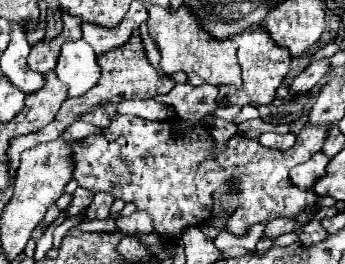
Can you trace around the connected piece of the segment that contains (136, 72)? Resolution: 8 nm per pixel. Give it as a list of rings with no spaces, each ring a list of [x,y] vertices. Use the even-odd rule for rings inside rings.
[[[138,29],[132,33],[130,41],[128,41],[124,47],[118,47],[118,49],[112,49],[112,51],[104,53],[98,61],[100,61],[100,65],[102,65],[102,63],[104,63],[104,65],[110,63],[110,69],[116,69],[116,73],[104,75],[104,79],[102,79],[98,85],[94,85],[84,97],[68,99],[68,101],[62,105],[58,117],[66,119],[68,125],[70,125],[72,121],[76,121],[76,119],[86,111],[86,109],[84,109],[84,103],[88,103],[88,107],[94,109],[94,107],[104,105],[104,103],[120,103],[122,99],[152,99],[154,95],[158,95],[158,93],[168,93],[168,91],[172,89],[172,85],[164,85],[164,83],[162,83],[164,73],[156,71],[156,69],[150,65],[146,53],[144,53],[144,47],[142,47]],[[112,65],[116,65],[116,67],[112,67]]]

